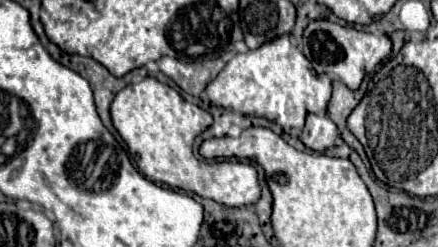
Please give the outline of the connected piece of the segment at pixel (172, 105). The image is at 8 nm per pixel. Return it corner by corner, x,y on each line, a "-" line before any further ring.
153,77
127,85
111,103
111,119
119,135
125,139
137,167
151,181
197,193
199,197
213,199
225,207
243,207
259,201
261,185
253,165
229,161
207,163
193,155
195,137
213,123
213,117
185,101
173,87
163,85

